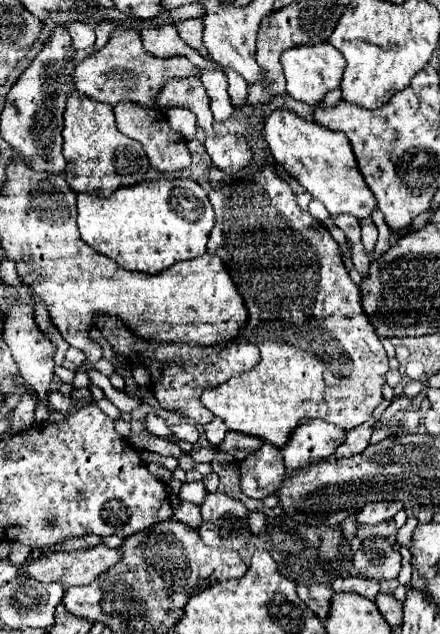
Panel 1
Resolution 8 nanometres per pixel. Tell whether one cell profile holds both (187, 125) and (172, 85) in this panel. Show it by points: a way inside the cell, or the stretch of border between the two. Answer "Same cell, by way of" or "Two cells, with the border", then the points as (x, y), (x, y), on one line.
Two cells, with the border (163, 112), (164, 109), (168, 107), (187, 108), (187, 110), (193, 112), (193, 114), (196, 116), (198, 127), (200, 130)

